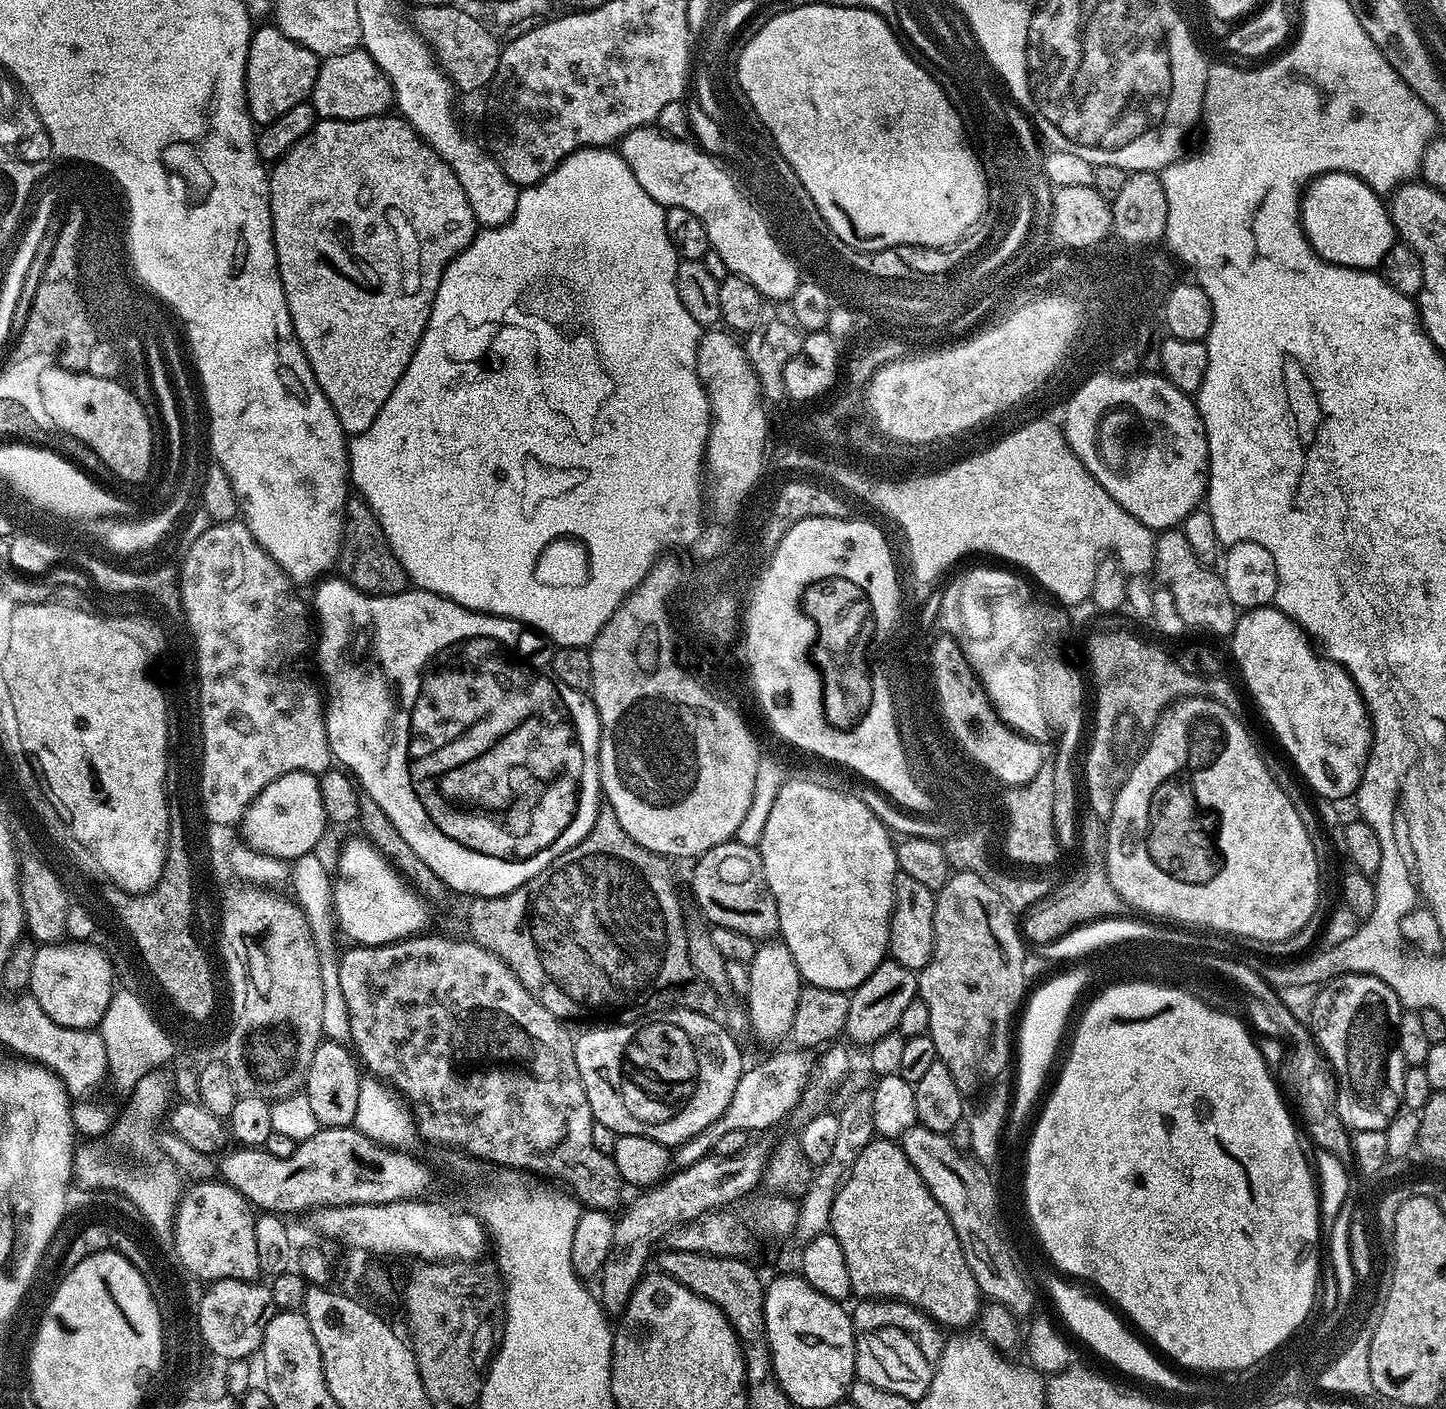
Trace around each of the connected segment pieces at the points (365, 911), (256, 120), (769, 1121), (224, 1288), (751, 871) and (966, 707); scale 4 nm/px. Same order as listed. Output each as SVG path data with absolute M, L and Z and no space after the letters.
M367 838L359 839L346 841L336 860L336 868L334 864L332 906L339 931L344 931L352 939L349 941L353 945L370 948L379 944L394 944L398 940L407 940L409 936L423 933L428 924L429 901L393 867L391 861L371 841Z
M275 26L257 27L253 31L252 41L248 47L246 70L244 71L244 93L248 99L248 113L252 116L253 125L263 126L274 122L274 118L282 118L282 114L286 114L286 110L305 103L312 95L312 87L318 78L320 61L321 57L306 50L298 42L286 38L286 34L282 34L279 28Z
M803 1051L776 1052L765 1058L761 1064L745 1067L740 1076L738 1086L734 1090L734 1098L726 1106L726 1110L706 1130L698 1130L690 1139L675 1145L672 1152L672 1164L677 1169L694 1166L702 1158L713 1155L716 1143L726 1134L726 1130L742 1130L749 1134L764 1134L767 1128L780 1124L788 1116L788 1111L799 1105L801 1095L810 1080L810 1064Z
M214 1280L203 1289L197 1322L203 1347L211 1355L231 1360L247 1360L251 1352L259 1353L264 1342L264 1331L274 1315L272 1289L267 1283L258 1284L251 1280Z
M735 838L725 844L706 850L692 868L692 896L700 907L699 915L709 925L726 930L738 930L757 942L777 935L778 906L774 894L764 877L764 867L759 851L742 845Z
M940 634L933 639L930 673L934 678L938 698L948 714L949 731L956 731L959 740L967 745L968 752L972 752L976 759L991 768L995 777L1003 777L1004 786L1030 782L1030 778L1038 774L1038 766L1042 766L1046 752L1035 744L1035 739L1021 735L1000 717L991 699L984 692L976 672L963 657L958 642L952 636Z

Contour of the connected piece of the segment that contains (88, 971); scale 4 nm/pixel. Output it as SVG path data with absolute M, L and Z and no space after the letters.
M59 942L37 947L30 966L30 996L62 1027L95 1029L114 991L111 959L88 942Z

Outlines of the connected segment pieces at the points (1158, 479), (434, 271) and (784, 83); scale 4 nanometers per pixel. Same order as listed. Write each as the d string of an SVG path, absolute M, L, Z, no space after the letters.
M1129 374L1126 378L1090 378L1086 380L1084 387L1079 391L1076 400L1070 402L1070 411L1068 412L1068 425L1070 446L1074 454L1090 470L1090 474L1101 486L1110 494L1114 502L1118 502L1138 522L1142 522L1148 528L1153 530L1172 530L1177 526L1183 525L1185 518L1201 507L1202 501L1206 496L1208 486L1208 439L1204 433L1204 423L1200 421L1200 414L1196 411L1193 397L1186 392L1180 392L1169 380L1164 379L1163 375L1144 376L1145 374Z
M396 114L371 116L361 120L317 119L310 134L306 134L306 138L302 138L281 160L271 165L268 197L272 211L276 261L294 334L302 346L322 394L326 394L334 414L338 414L338 422L349 437L357 436L368 429L374 418L378 418L378 410L386 406L386 398L390 398L394 386L398 386L398 378L402 378L406 366L410 366L410 358L422 334L428 329L430 310L434 306L434 298L438 294L438 286L442 282L446 266L458 253L466 250L466 246L470 246L476 236L478 225L474 210L470 210L470 202L466 202L466 190L462 190L462 182L454 178L454 170L450 170L442 157L420 139L420 135L409 126L407 120Z
M813 2L770 18L750 38L749 44L742 48L737 63L736 79L739 80L750 107L772 135L772 143L782 154L782 158L786 158L794 174L798 174L798 182L806 186L806 194L810 194L814 206L818 206L818 214L822 214L826 226L830 226L830 230L834 230L834 234L838 234L838 238L842 238L846 246L860 252L881 252L884 249L900 248L904 244L947 248L965 239L971 233L968 231L983 218L984 211L988 208L990 185L975 149L964 135L962 118L956 112L956 105L947 97L942 84L932 77L931 71L927 67L923 68L911 55L914 56L878 12L868 8L844 7L833 2Z

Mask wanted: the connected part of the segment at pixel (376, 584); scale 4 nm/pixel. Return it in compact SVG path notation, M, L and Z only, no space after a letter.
M349 495L344 503L344 525L340 535L339 575L368 596L396 596L409 591L406 570L398 562L378 518L359 495Z

